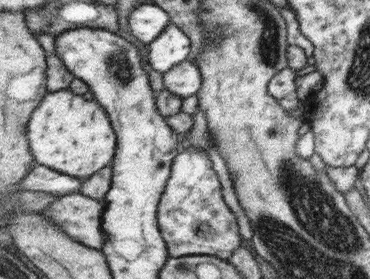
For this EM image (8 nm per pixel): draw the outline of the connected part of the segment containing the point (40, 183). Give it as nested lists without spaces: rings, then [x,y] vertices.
[[[37,166],[20,182],[20,190],[41,191],[65,196],[66,194],[81,193],[83,183],[84,181],[80,178],[59,174],[45,166]]]

